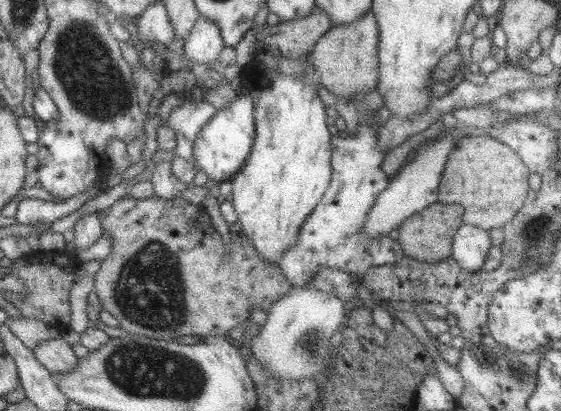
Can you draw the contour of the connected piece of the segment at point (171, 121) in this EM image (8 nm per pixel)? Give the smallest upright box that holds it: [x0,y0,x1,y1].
[165,100,215,164]

